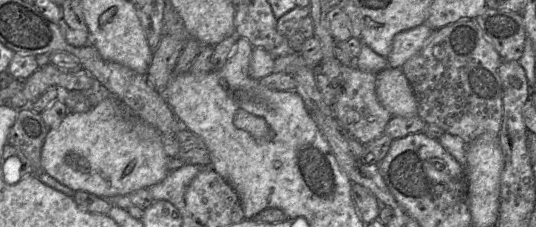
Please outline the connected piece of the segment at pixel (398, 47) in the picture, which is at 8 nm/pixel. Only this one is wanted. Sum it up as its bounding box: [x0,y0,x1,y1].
[386,24,434,68]

